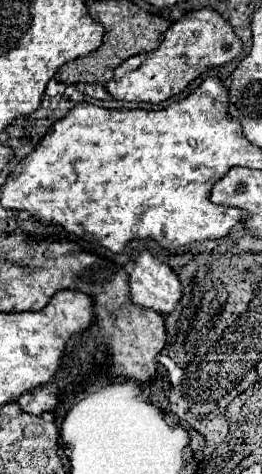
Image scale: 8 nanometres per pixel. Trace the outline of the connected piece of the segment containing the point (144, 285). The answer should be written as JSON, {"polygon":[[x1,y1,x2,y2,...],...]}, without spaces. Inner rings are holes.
{"polygon":[[144,250,130,274,130,294,138,306,156,310,158,314,170,314,180,304,182,284,168,264]]}

